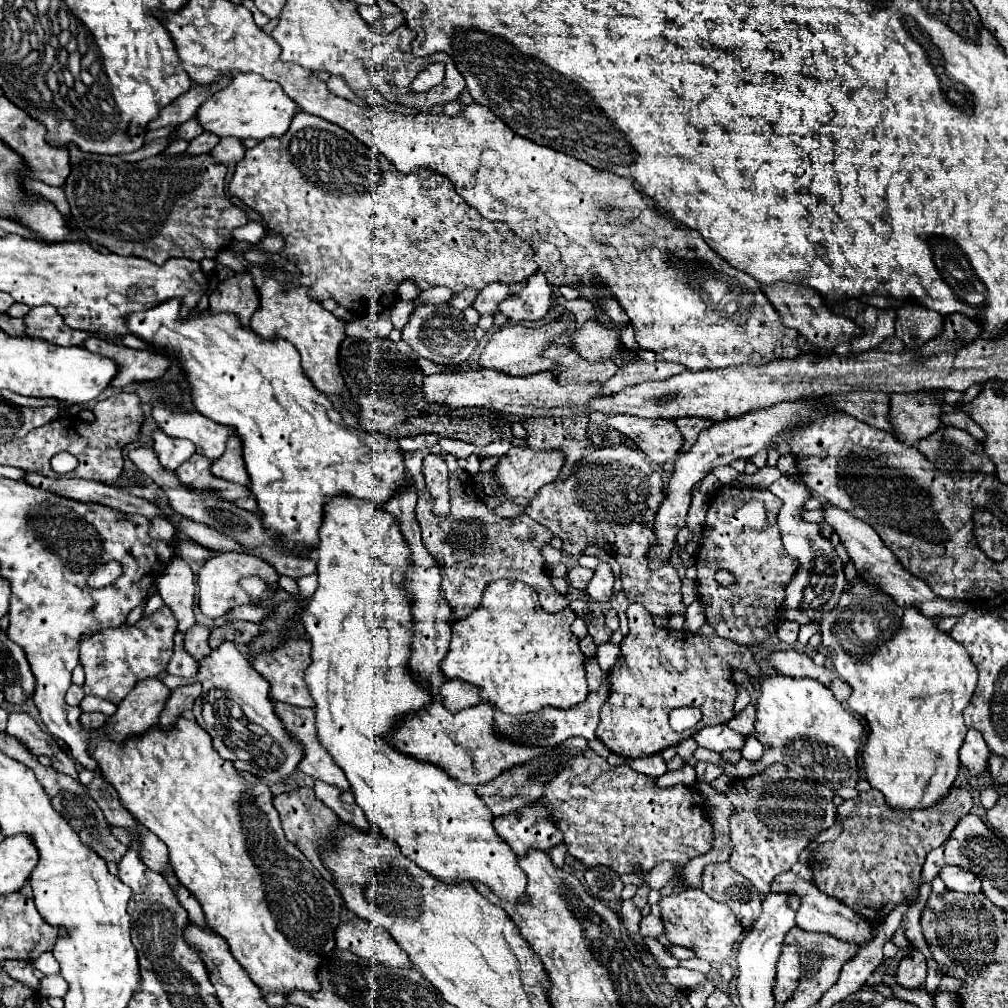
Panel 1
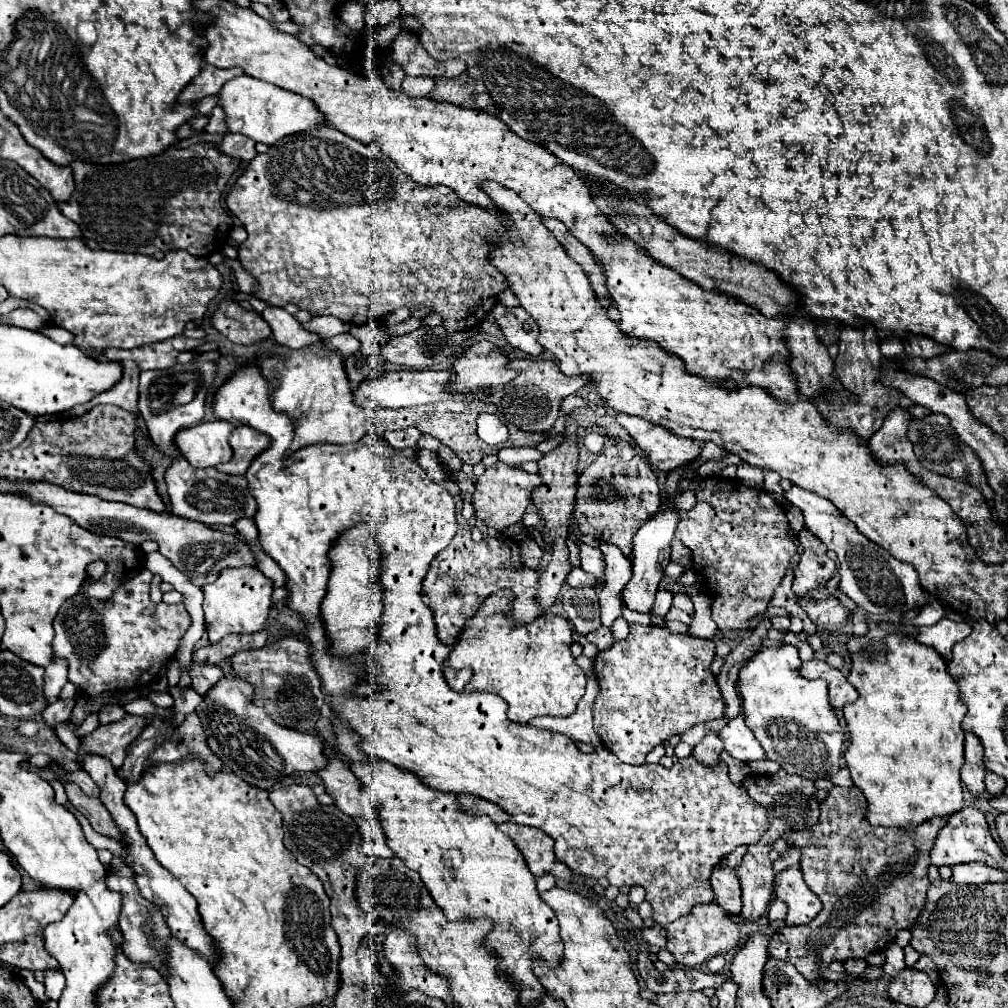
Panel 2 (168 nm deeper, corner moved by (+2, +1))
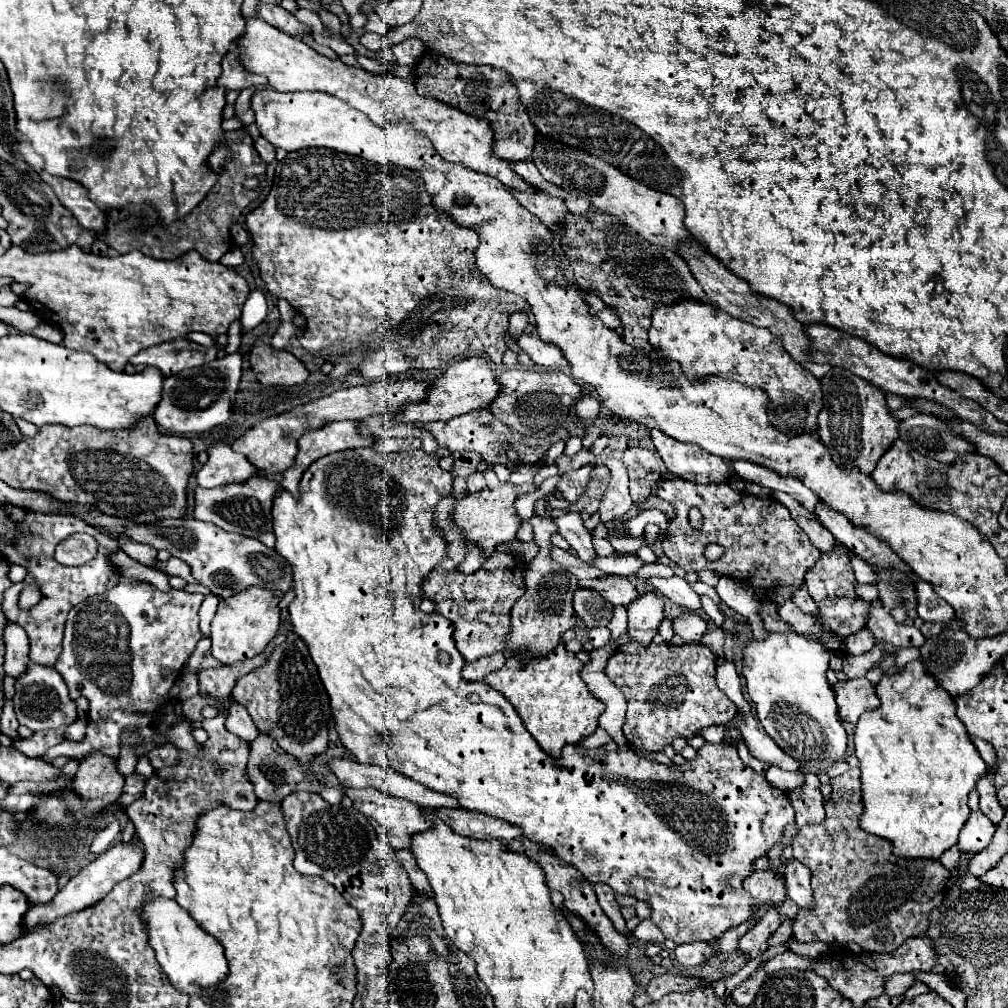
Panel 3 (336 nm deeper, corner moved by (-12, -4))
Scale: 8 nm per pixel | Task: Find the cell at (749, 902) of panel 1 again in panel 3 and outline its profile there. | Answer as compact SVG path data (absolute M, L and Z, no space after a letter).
M757 870L749 878L745 878L743 888L755 898L759 904L779 904L785 900L785 882L781 870Z

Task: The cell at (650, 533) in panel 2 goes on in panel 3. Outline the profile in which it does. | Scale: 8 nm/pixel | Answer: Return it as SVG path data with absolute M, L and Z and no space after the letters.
M643 594L629 604L627 614L627 636L641 646L649 646L663 620L663 598L657 594Z

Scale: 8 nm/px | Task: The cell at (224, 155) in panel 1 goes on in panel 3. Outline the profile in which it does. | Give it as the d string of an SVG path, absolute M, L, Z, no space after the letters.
M259 136L259 138L255 140L255 150L257 150L257 154L259 154L265 162L271 162L271 160L275 158L275 148L273 148L263 136Z

